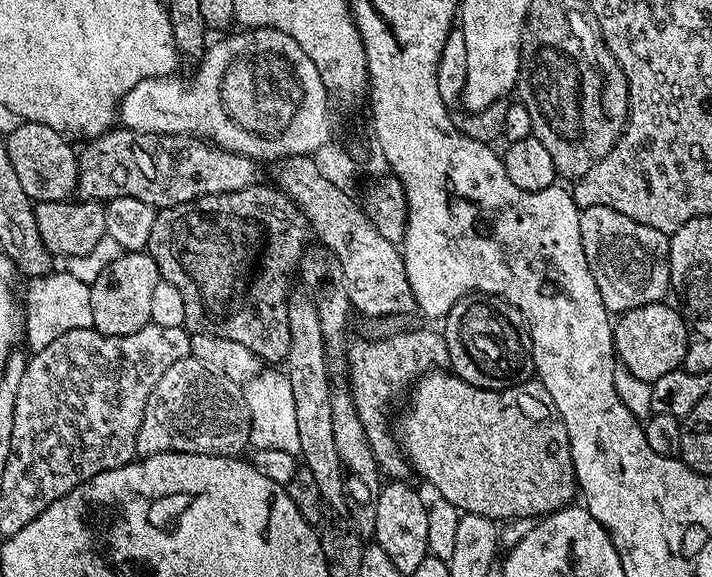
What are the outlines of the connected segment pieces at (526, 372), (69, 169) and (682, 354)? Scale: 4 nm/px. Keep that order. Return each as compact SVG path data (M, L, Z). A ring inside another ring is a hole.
M473 294L464 296L443 317L442 344L448 348L448 360L451 371L475 388L514 388L524 383L530 376L530 344L526 339L526 325L520 313L499 296Z
M33 120L17 123L17 128L6 136L9 160L30 200L68 200L76 183L77 153L67 139L50 126Z
M668 302L647 304L623 313L615 321L614 343L619 363L626 364L627 371L638 380L657 380L662 378L662 374L677 371L684 363L690 343L690 328L685 317L673 308Z

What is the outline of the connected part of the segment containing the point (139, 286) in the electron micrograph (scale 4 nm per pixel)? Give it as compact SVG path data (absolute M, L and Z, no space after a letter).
M147 251L124 252L116 261L110 262L91 284L92 327L103 336L125 336L145 328L150 323L154 286L158 286L160 279L158 266Z

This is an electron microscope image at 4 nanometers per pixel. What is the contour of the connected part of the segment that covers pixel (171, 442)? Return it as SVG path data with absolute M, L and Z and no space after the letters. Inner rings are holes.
M185 358L174 362L148 395L136 435L136 456L143 458L159 452L233 456L242 444L249 443L251 430L241 385L206 370L202 362Z

